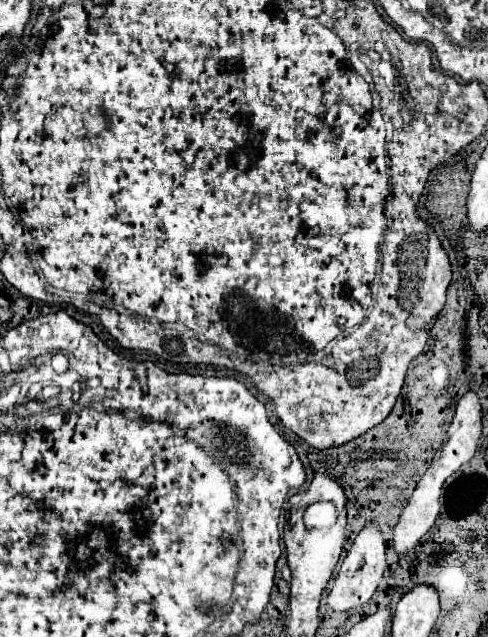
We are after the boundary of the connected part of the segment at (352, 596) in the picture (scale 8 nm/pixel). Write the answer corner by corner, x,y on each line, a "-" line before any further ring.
368,521
360,533
356,535
354,543
350,545
342,565
340,565
340,571
334,579
334,587
330,589
328,593
328,605
334,609
334,611
350,611
350,609
356,609
360,605
364,605
376,591
378,583
380,583
380,577
386,569
386,561
384,561
384,553
386,553
386,541
378,529
378,523
376,521

